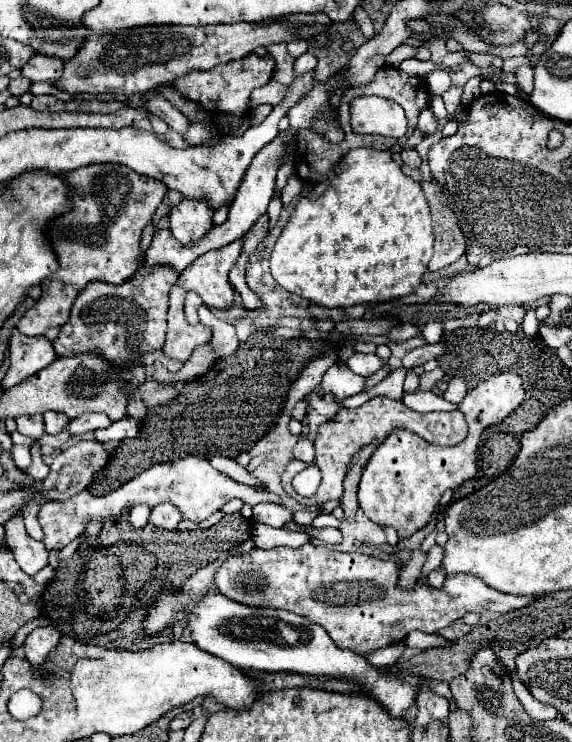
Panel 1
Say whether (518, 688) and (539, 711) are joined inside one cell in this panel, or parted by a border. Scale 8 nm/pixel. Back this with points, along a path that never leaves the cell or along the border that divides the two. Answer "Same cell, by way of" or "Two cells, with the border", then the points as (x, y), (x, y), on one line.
Same cell, by way of (527, 701)

